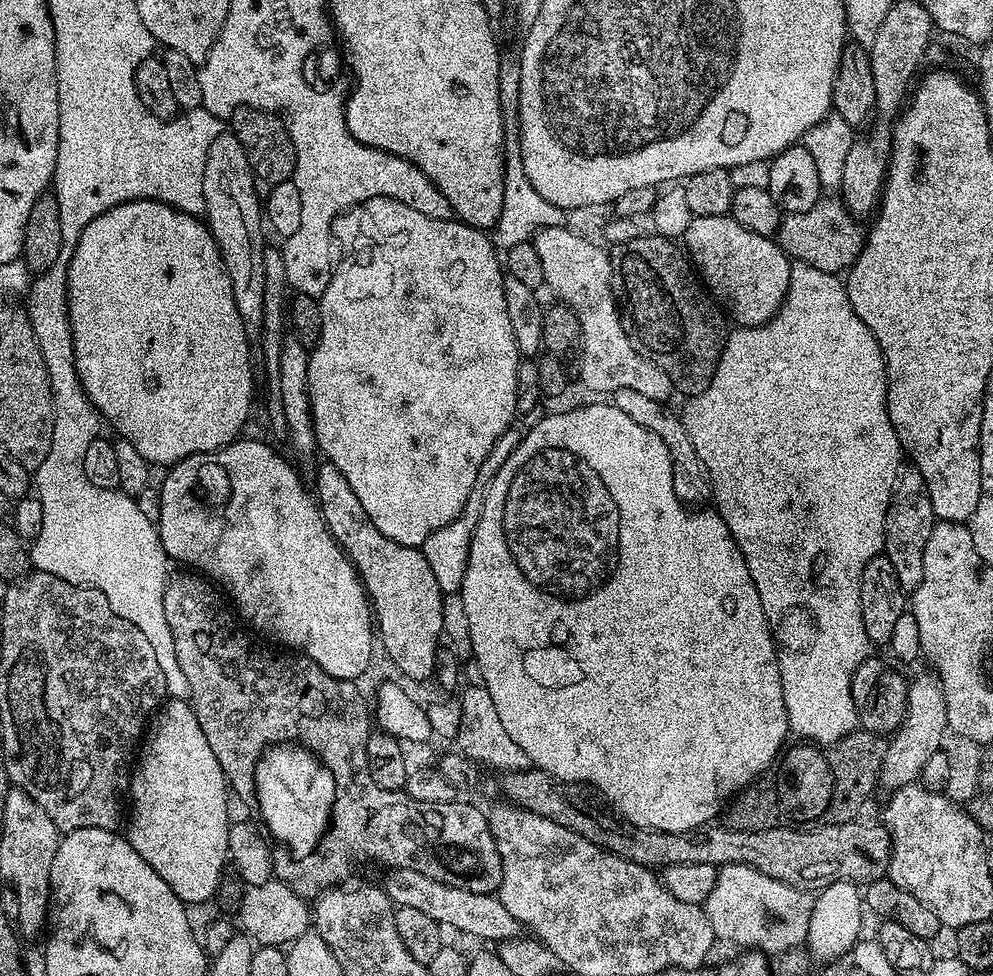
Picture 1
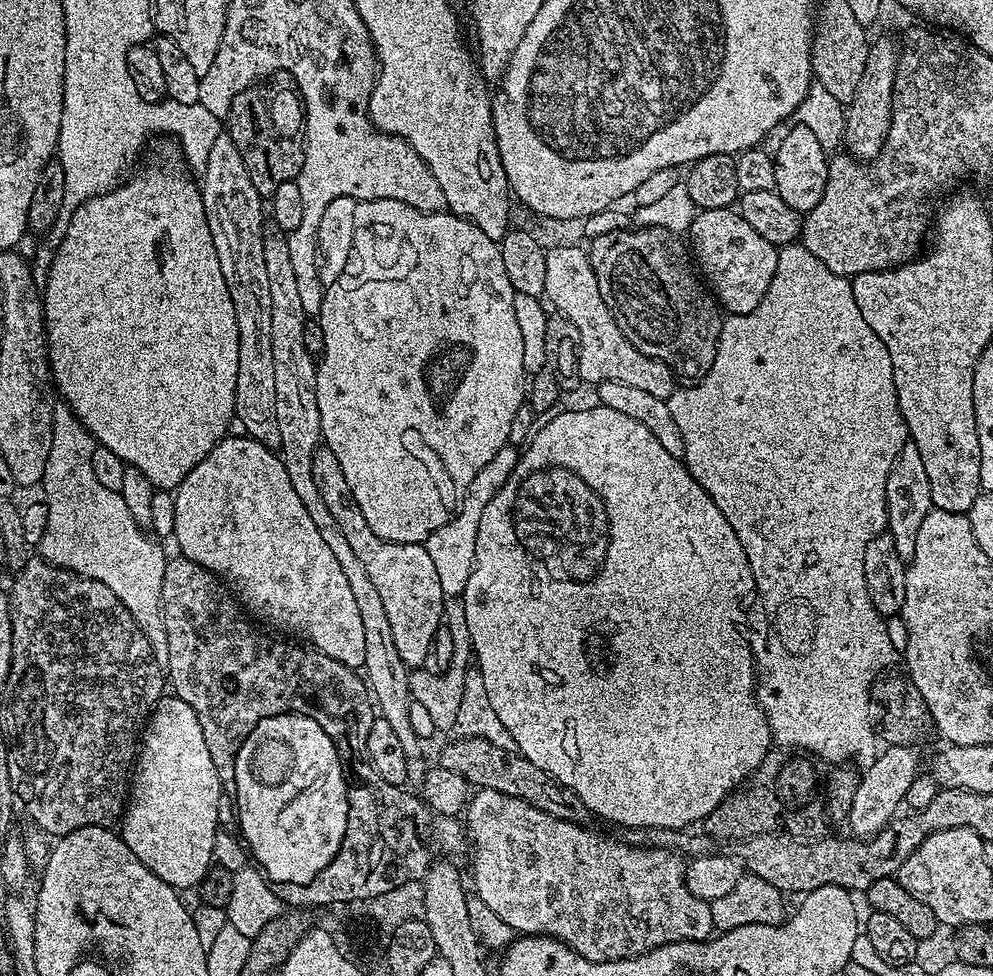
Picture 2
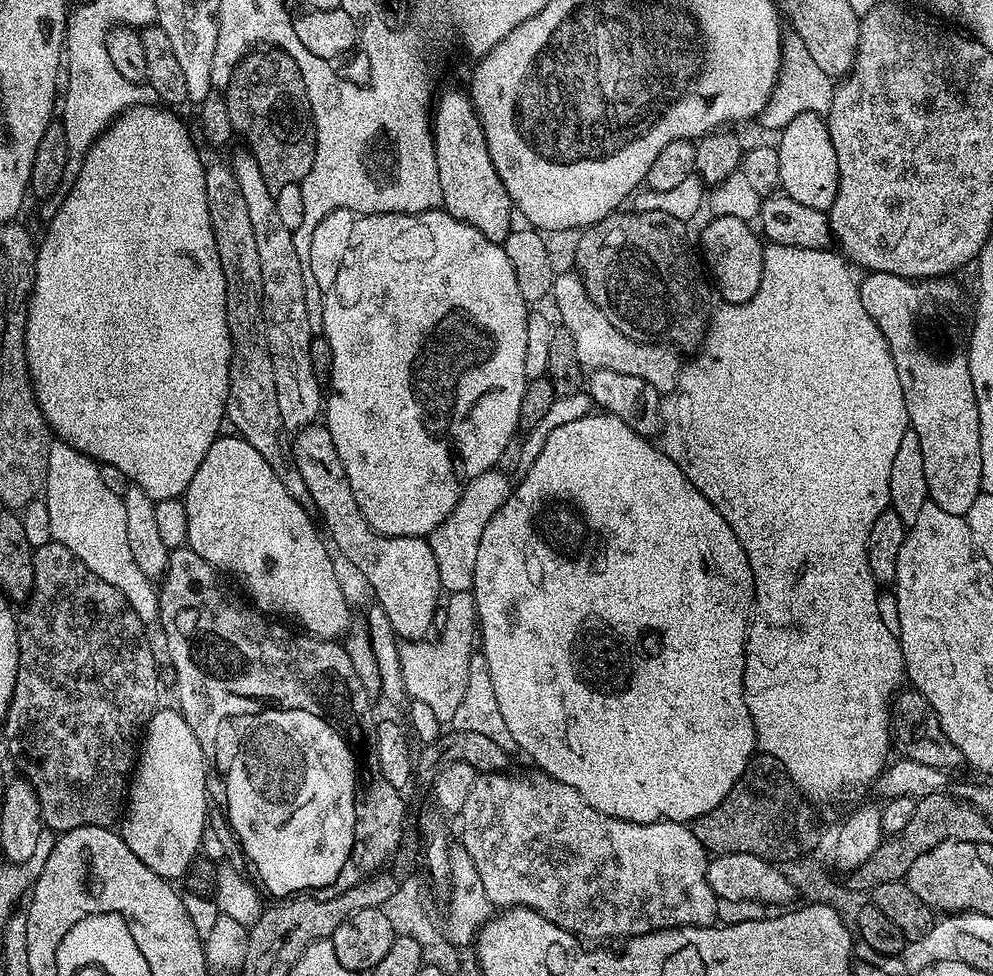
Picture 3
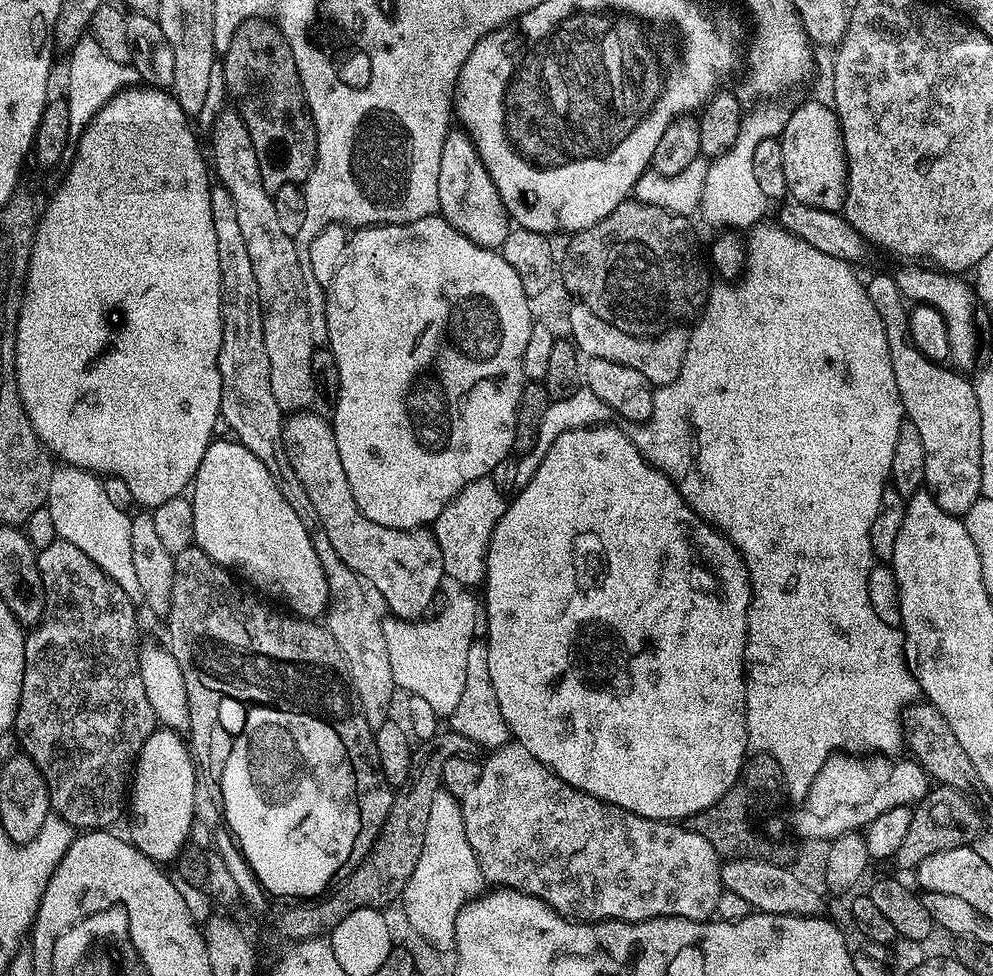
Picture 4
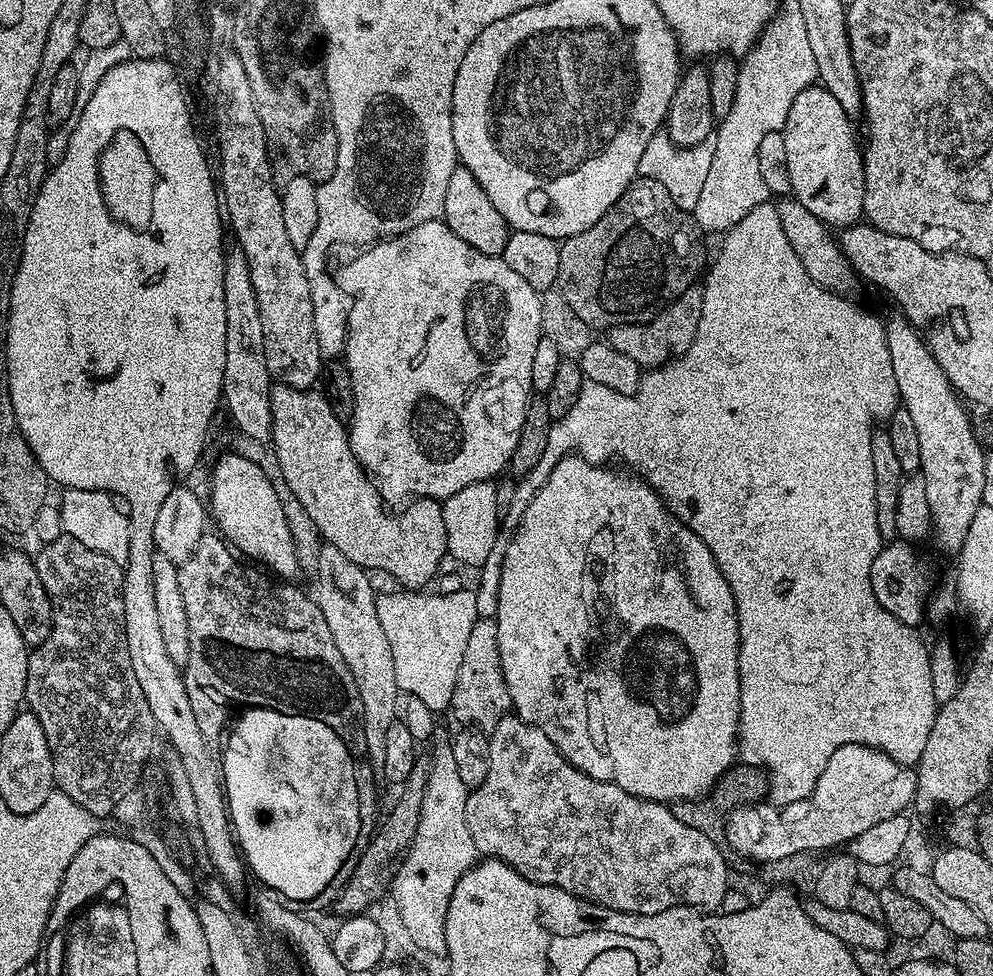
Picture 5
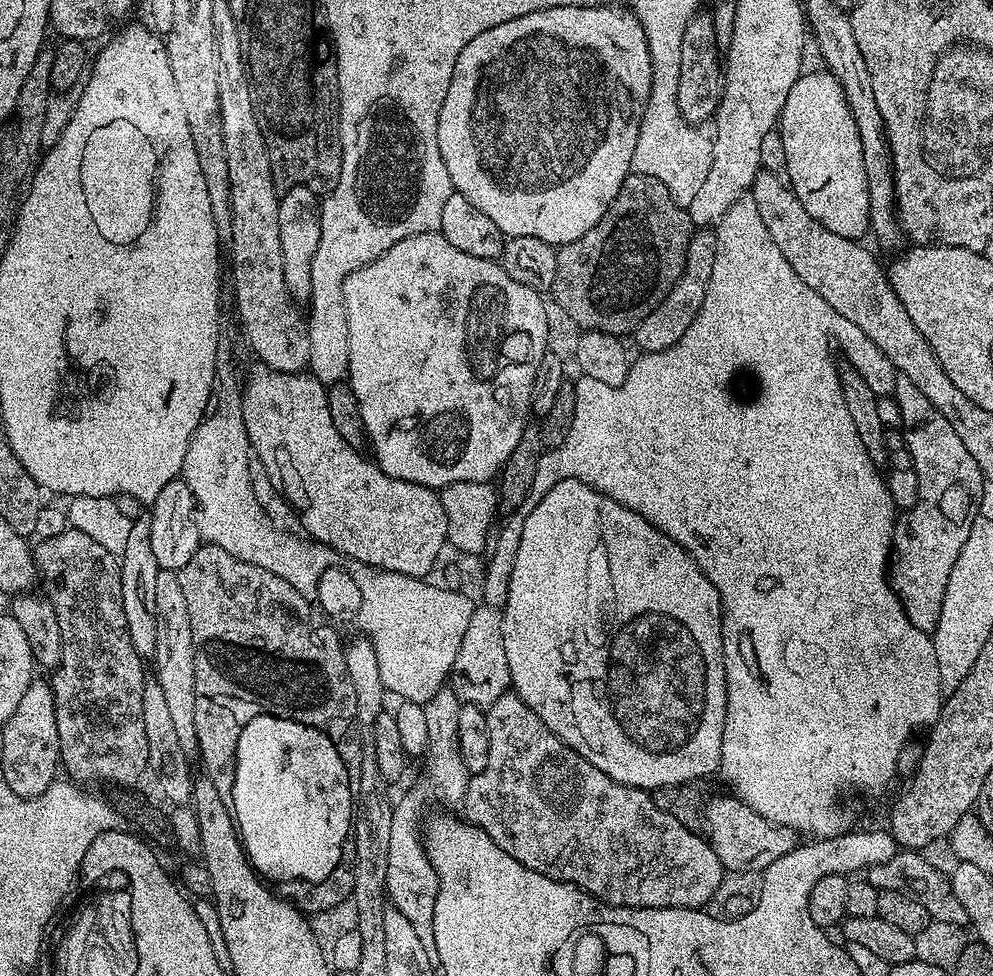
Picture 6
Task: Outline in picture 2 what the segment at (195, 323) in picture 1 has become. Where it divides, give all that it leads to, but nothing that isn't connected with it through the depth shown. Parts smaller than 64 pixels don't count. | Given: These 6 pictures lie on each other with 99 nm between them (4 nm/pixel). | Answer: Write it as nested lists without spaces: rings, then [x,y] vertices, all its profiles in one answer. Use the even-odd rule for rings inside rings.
[[[158,145],[152,161],[141,172],[133,171],[116,187],[101,196],[89,195],[85,204],[77,206],[64,232],[64,241],[56,244],[48,280],[42,285],[44,335],[55,391],[84,423],[97,445],[112,450],[127,467],[142,470],[156,490],[175,490],[182,478],[186,478],[186,474],[190,474],[190,470],[194,470],[194,466],[198,466],[198,462],[202,462],[202,458],[214,450],[217,442],[228,435],[227,424],[236,415],[238,386],[238,318],[234,318],[234,302],[230,302],[230,290],[226,290],[222,266],[218,266],[218,250],[214,250],[214,238],[210,234],[210,222],[206,218],[200,184],[191,180],[193,177],[182,159],[179,147],[170,146]]]

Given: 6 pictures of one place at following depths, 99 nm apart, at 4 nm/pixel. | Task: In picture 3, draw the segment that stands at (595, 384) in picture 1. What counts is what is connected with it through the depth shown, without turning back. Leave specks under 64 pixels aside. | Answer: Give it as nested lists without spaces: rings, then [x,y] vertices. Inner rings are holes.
[[[561,271],[557,275],[552,284],[550,300],[556,303],[559,323],[570,334],[570,338],[574,338],[574,350],[578,350],[578,358],[585,369],[618,370],[618,374],[631,374],[634,378],[642,378],[642,382],[650,382],[650,386],[662,394],[675,390],[680,380],[681,353],[667,344],[647,344],[622,334],[618,326],[614,326],[614,322],[610,322],[610,318],[598,310],[575,271]]]

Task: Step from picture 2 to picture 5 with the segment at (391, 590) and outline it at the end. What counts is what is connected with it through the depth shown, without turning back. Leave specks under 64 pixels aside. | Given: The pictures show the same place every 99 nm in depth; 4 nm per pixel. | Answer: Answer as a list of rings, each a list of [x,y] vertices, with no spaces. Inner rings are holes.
[[[276,384],[272,389],[272,397],[270,398],[270,414],[272,415],[272,439],[270,441],[270,447],[272,447],[273,454],[276,455],[276,464],[280,467],[280,476],[284,479],[285,486],[292,491],[293,498],[300,503],[301,510],[308,515],[309,522],[320,531],[321,537],[319,539],[330,546],[338,546],[338,550],[342,550],[342,554],[346,554],[346,558],[350,558],[350,562],[354,562],[360,568],[371,570],[373,573],[375,573],[374,571],[389,572],[389,574],[400,583],[397,585],[403,586],[405,589],[420,590],[425,586],[431,585],[428,583],[435,578],[436,571],[440,568],[440,563],[446,560],[448,556],[448,527],[442,518],[441,501],[416,498],[403,509],[405,512],[402,513],[401,516],[395,516],[395,514],[392,513],[395,511],[389,510],[386,507],[384,500],[380,497],[380,492],[372,485],[372,481],[369,480],[367,472],[361,468],[359,462],[354,458],[354,450],[348,441],[348,429],[345,421],[339,420],[334,416],[333,411],[330,410],[330,402],[328,402],[326,396],[319,391],[316,393],[316,390],[291,388],[285,384]]]

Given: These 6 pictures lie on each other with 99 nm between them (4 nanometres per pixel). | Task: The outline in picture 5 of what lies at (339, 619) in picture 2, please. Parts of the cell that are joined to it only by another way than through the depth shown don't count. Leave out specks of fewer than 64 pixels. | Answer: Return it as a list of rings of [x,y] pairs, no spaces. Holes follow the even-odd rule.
[[[224,456],[213,466],[210,516],[211,519],[212,516],[216,519],[215,527],[219,535],[237,553],[261,560],[265,569],[273,568],[277,572],[275,575],[280,578],[292,578],[299,570],[296,540],[292,537],[292,528],[288,525],[284,504],[280,501],[271,478],[250,457]]]

